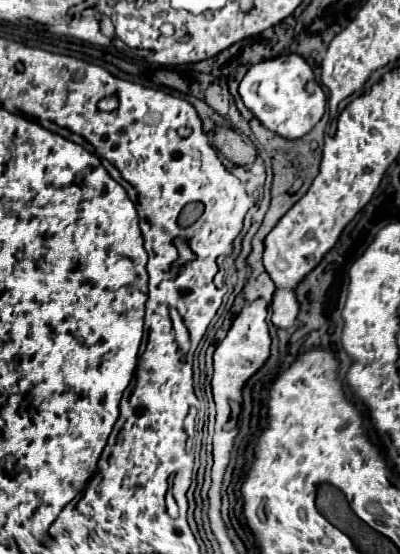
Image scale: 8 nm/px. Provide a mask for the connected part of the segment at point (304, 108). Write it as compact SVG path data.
M286 54L254 64L242 78L238 90L246 108L262 122L262 126L290 140L308 134L326 110L326 96L314 80L312 68L300 54Z

